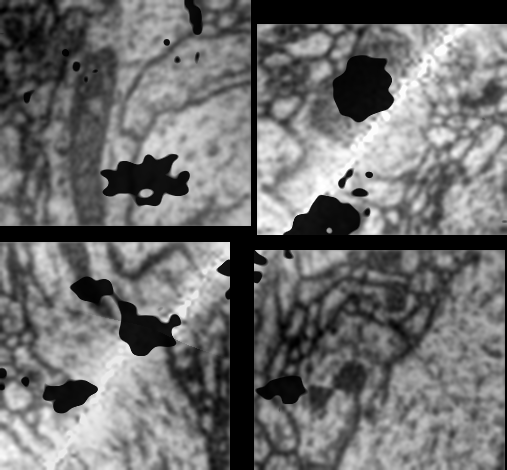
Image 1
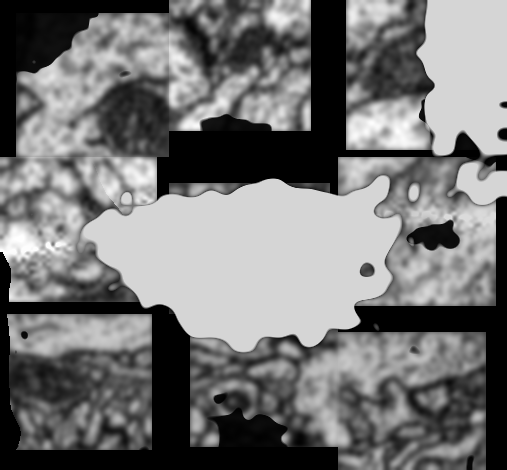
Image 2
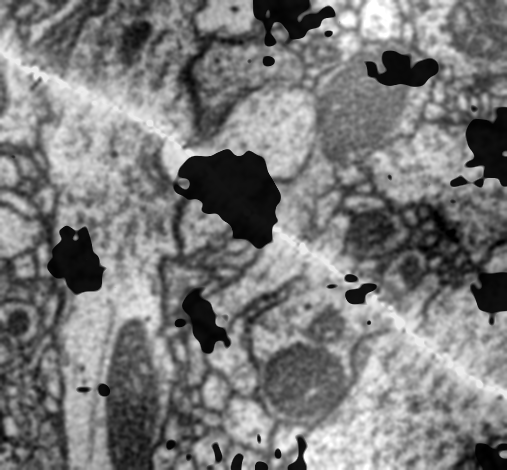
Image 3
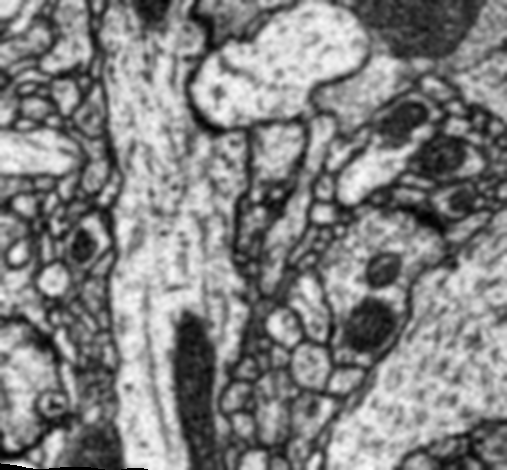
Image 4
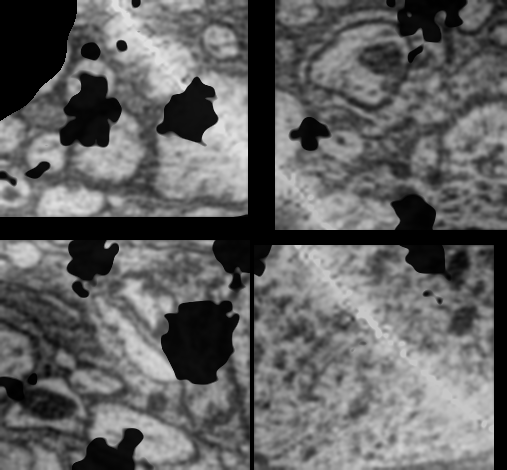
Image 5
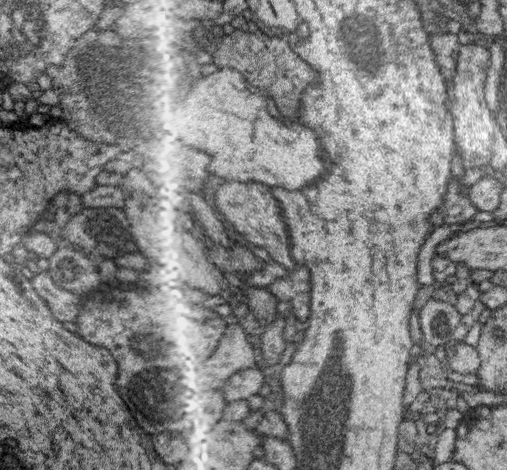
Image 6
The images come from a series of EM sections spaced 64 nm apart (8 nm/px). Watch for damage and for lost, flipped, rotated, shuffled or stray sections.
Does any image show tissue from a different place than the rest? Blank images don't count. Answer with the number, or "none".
5

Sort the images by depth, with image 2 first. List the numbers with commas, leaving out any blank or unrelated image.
2, 3, 6, 4, 1

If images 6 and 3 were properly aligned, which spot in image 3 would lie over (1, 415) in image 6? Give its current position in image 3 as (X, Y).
(478, 420)

